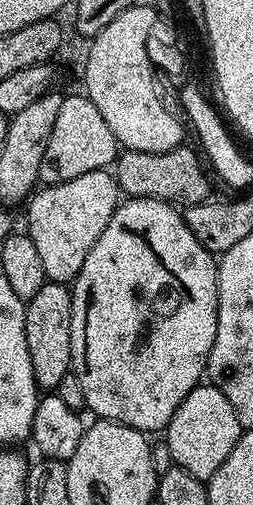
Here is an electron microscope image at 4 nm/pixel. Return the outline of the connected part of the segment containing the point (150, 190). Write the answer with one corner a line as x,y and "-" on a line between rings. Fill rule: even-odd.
182,144
158,154
125,150
115,162
118,191
129,198
157,198
161,202
180,204
182,207
206,201
210,197
209,182
205,179
204,168
201,167
202,159
198,151
194,150
189,144

